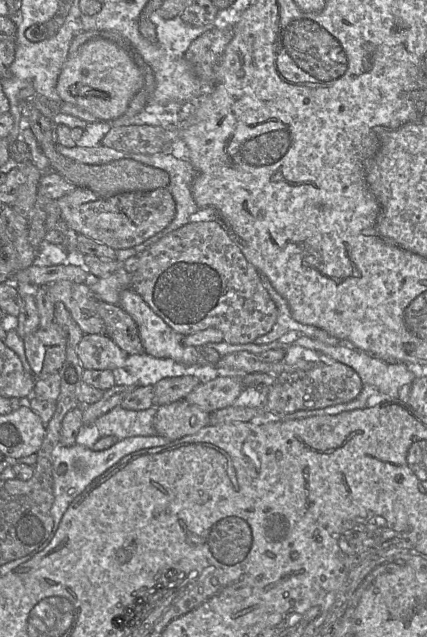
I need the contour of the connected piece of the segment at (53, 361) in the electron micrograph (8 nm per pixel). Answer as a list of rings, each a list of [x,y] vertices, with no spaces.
[[[57,323],[49,328],[38,328],[35,332],[23,338],[26,357],[35,378],[47,377],[60,371],[67,355],[67,340],[65,333]]]

